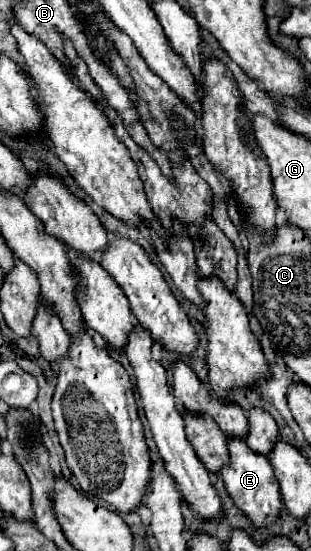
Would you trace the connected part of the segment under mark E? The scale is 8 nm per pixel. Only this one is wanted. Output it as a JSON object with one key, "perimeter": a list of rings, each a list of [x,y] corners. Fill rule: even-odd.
{"perimeter":[[[228,437],[228,453],[230,453],[230,463],[226,463],[220,471],[220,477],[226,485],[228,495],[232,497],[232,501],[236,503],[236,507],[246,513],[254,525],[262,525],[264,517],[274,515],[278,517],[282,507],[282,497],[278,493],[278,481],[274,479],[274,471],[272,465],[268,463],[266,457],[262,457],[260,453],[254,453],[240,437]]]}

